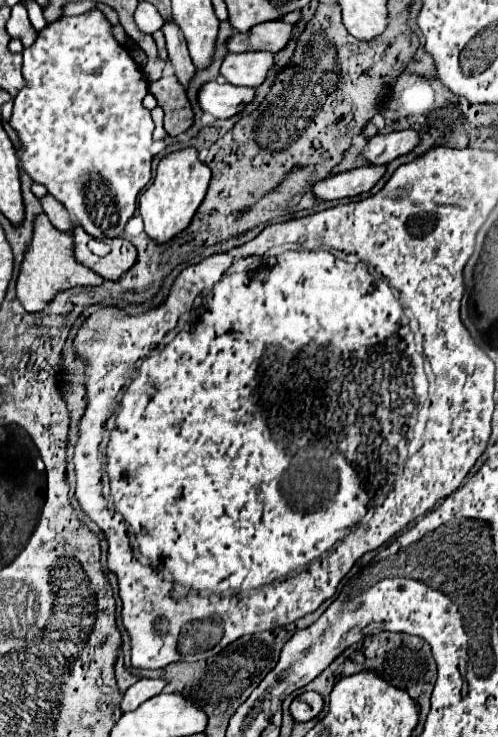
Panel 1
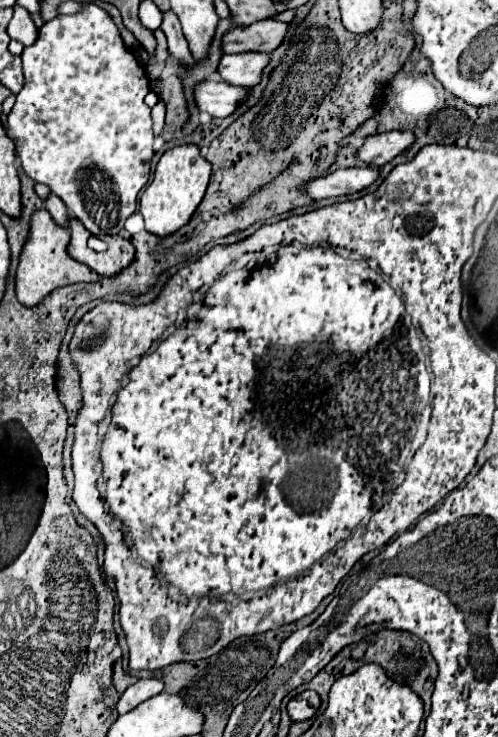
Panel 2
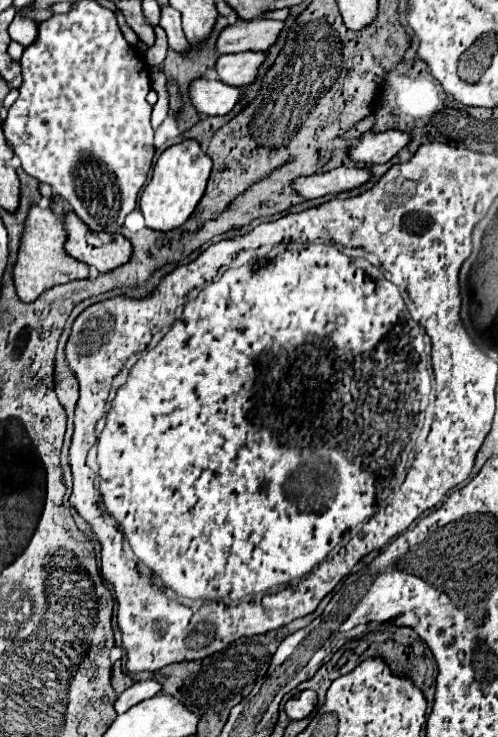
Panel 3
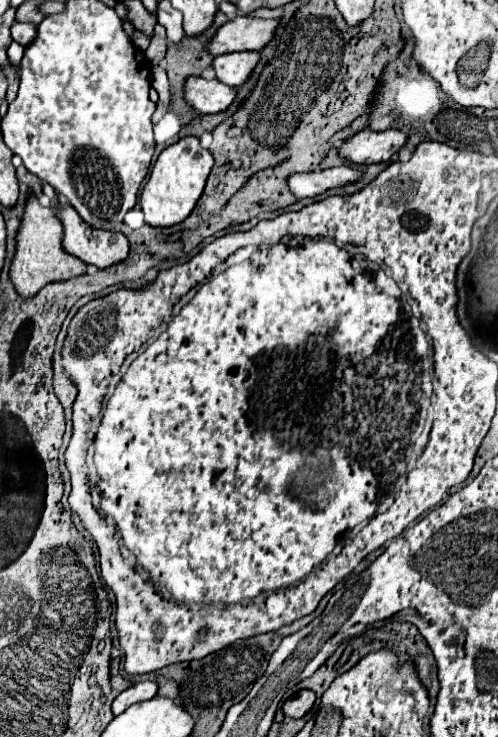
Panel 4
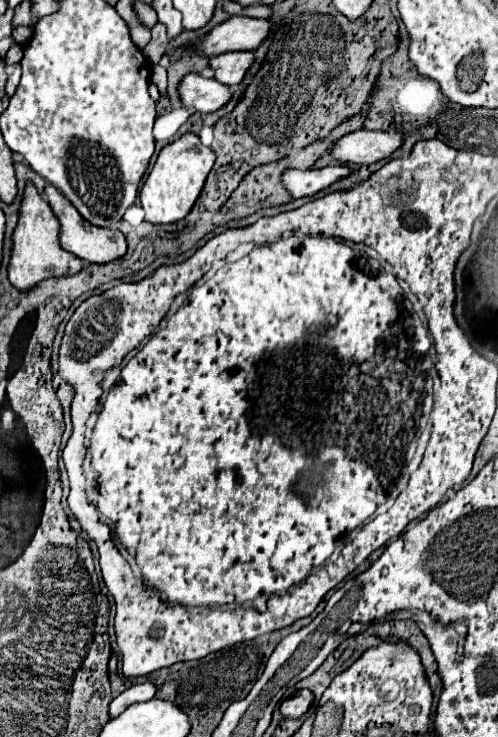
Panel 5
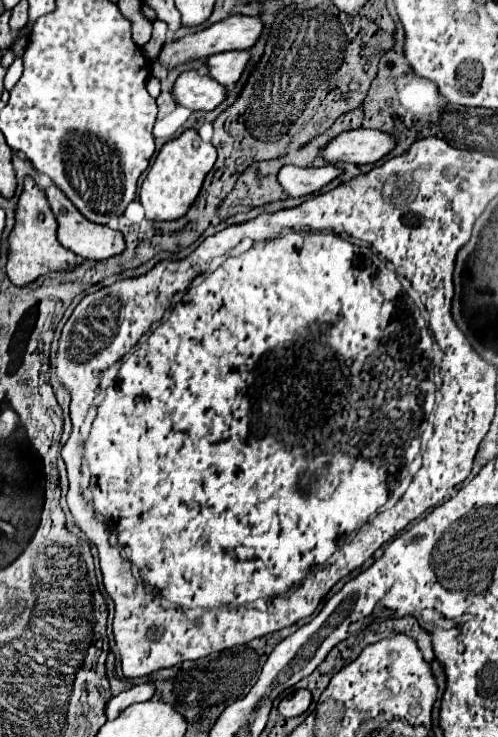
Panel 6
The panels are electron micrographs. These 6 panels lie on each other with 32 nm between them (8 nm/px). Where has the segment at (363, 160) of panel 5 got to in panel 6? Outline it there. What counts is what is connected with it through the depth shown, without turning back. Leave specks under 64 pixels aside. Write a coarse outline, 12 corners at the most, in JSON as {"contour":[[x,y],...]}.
{"contour":[[350,130],[322,152],[328,162],[374,164],[396,138],[380,130]]}

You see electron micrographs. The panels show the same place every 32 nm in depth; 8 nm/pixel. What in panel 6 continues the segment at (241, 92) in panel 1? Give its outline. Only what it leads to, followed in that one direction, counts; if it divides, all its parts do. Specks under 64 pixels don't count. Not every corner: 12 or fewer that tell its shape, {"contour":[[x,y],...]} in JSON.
{"contour":[[196,70],[178,76],[174,96],[188,110],[210,112],[228,90]]}

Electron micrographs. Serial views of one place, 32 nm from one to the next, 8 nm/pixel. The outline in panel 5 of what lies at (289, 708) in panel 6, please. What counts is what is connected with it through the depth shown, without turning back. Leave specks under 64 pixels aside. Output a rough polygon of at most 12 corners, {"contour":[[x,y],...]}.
{"contour":[[300,690],[280,704],[280,712],[290,718],[300,718],[308,712],[314,694]]}

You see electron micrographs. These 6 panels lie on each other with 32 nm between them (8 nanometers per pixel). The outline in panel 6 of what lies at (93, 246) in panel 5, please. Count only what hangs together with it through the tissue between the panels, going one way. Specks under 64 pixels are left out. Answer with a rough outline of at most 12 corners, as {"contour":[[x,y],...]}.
{"contour":[[54,186],[58,240],[86,260],[124,252],[122,232],[84,220]]}

